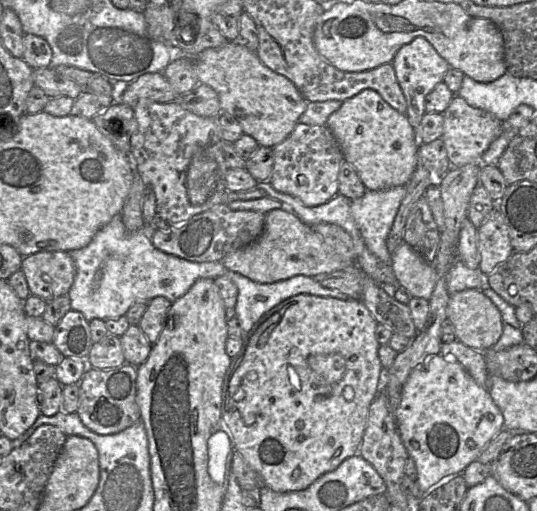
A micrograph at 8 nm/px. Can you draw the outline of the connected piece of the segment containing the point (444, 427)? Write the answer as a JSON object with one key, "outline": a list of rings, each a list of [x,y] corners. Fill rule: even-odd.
{"outline":[[[433,355],[415,369],[412,370],[409,377],[402,386],[401,400],[398,408],[394,411],[394,417],[397,423],[397,427],[405,447],[409,453],[409,457],[412,458],[416,464],[416,481],[423,495],[427,493],[429,488],[435,485],[441,479],[445,481],[451,477],[448,475],[462,474],[464,469],[473,461],[477,460],[481,452],[485,449],[488,443],[493,437],[504,428],[504,418],[501,410],[493,401],[487,386],[479,385],[463,368],[463,366],[457,361],[448,361],[442,355]]]}

